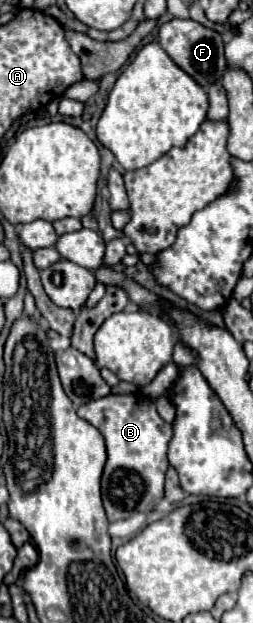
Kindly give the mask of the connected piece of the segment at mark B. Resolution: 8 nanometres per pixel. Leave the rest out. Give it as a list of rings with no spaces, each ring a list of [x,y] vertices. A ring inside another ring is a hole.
[[[109,394],[79,406],[77,416],[93,424],[105,438],[107,464],[101,478],[101,492],[109,522],[129,518],[135,512],[151,512],[163,498],[163,482],[169,466],[167,444],[171,440],[171,424],[157,414],[155,402],[143,394]]]

